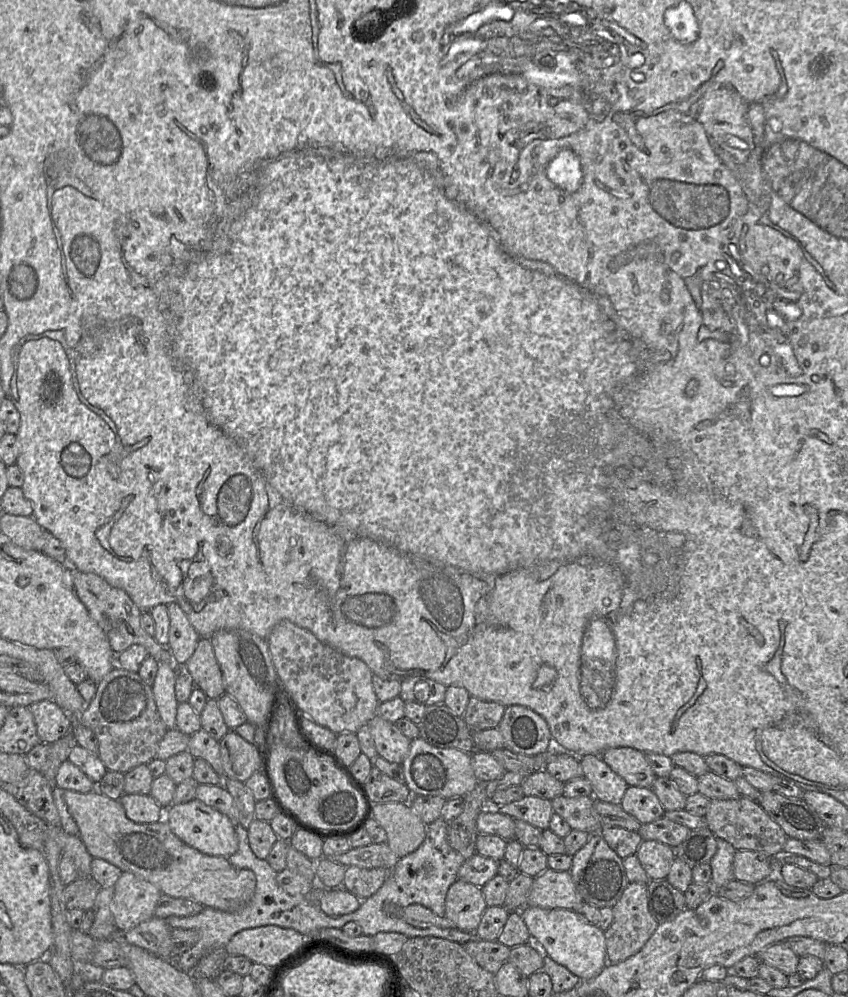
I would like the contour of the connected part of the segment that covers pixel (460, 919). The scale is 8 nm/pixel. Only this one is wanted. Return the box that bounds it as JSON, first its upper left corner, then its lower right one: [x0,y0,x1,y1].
[444,879,487,933]

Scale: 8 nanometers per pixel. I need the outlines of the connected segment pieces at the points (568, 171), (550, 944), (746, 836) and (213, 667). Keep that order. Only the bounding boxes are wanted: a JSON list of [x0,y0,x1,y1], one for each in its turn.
[[548,148,583,193],[520,906,608,981],[703,796,788,857],[183,637,225,699]]

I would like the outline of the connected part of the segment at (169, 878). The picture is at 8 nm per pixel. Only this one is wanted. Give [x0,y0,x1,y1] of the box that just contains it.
[63,789,256,912]

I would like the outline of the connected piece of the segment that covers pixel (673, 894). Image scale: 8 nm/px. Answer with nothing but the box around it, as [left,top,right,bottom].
[647,879,687,924]

